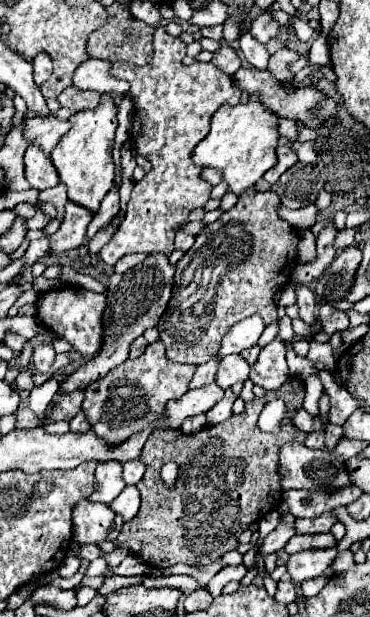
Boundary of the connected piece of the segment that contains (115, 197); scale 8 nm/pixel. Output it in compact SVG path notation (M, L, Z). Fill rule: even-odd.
M113 185L113 189L105 195L105 199L101 201L101 209L95 215L95 219L89 223L87 229L87 237L91 239L103 225L107 225L115 215L119 213L119 185Z

